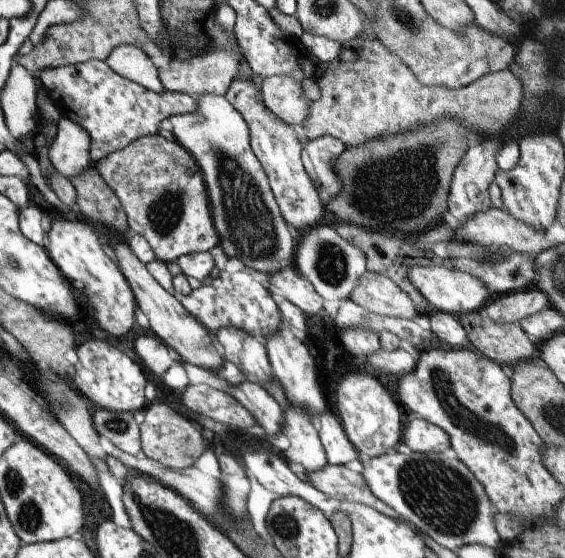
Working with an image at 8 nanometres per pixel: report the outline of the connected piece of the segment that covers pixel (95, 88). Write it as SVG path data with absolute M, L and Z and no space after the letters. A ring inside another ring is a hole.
M94 59L80 64L50 68L40 73L39 77L56 105L56 109L60 112L61 118L70 119L80 125L92 137L90 157L95 163L102 161L110 153L124 150L142 137L158 134L158 130L166 126L171 116L195 112L197 105L196 98L185 92L163 90L162 93L154 93L154 91L148 91L141 84L117 75L104 60Z

